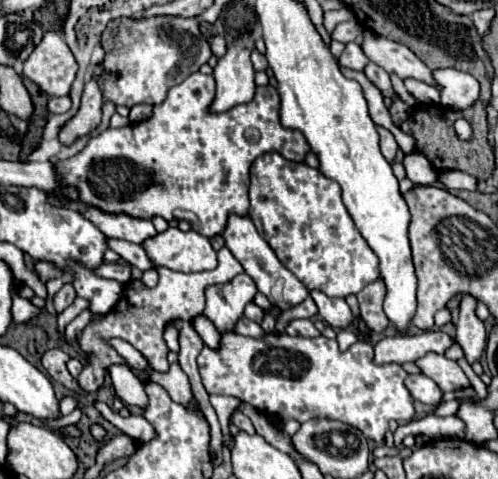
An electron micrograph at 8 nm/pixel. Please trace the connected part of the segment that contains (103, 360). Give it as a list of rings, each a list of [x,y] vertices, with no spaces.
[[[222,248],[218,252],[218,266],[214,270],[186,274],[186,272],[176,272],[170,268],[160,268],[160,282],[156,288],[148,288],[142,282],[130,282],[124,288],[120,302],[102,320],[86,326],[80,334],[80,346],[90,356],[88,366],[84,366],[84,370],[78,376],[80,388],[86,394],[96,394],[104,382],[104,370],[114,362],[120,362],[120,364],[124,362],[116,354],[116,350],[106,344],[108,338],[122,338],[128,342],[132,340],[132,346],[138,348],[138,352],[142,352],[146,356],[146,360],[150,362],[150,368],[154,368],[158,372],[166,372],[170,366],[166,360],[168,346],[162,338],[166,324],[172,318],[194,318],[196,314],[200,314],[204,308],[204,288],[210,284],[228,282],[240,272],[244,272],[242,264],[232,256],[232,252],[228,248]]]

